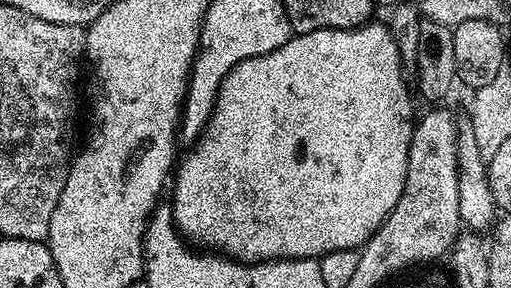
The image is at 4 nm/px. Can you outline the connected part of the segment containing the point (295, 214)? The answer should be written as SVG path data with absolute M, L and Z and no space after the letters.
M368 22L360 28L322 28L316 32L305 32L292 35L290 40L285 42L285 46L268 50L264 56L254 56L248 60L243 60L233 68L230 74L223 79L223 85L219 88L218 98L215 100L215 109L211 112L210 122L203 131L203 135L194 141L191 154L182 162L180 161L177 173L174 175L175 190L173 192L173 202L171 202L172 215L175 217L175 225L179 234L188 241L198 245L206 246L211 250L218 250L224 256L230 256L232 260L242 260L244 262L266 262L269 260L310 260L324 256L326 252L333 250L345 250L346 248L358 249L366 244L368 238L383 225L384 218L397 206L397 198L401 198L401 190L405 186L405 174L407 173L407 163L409 162L409 142L415 129L413 121L417 112L411 109L411 92L407 89L407 80L403 77L403 60L397 42L393 38L390 27L386 23L375 24Z

